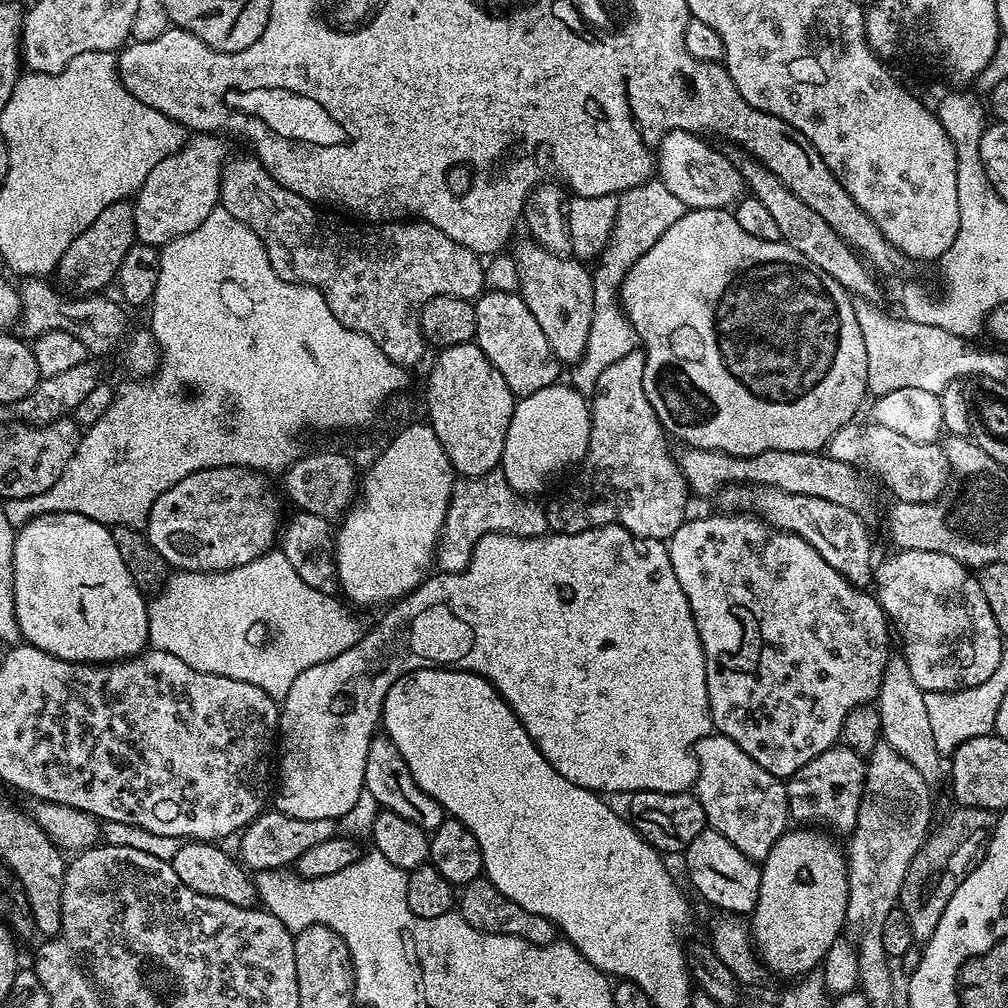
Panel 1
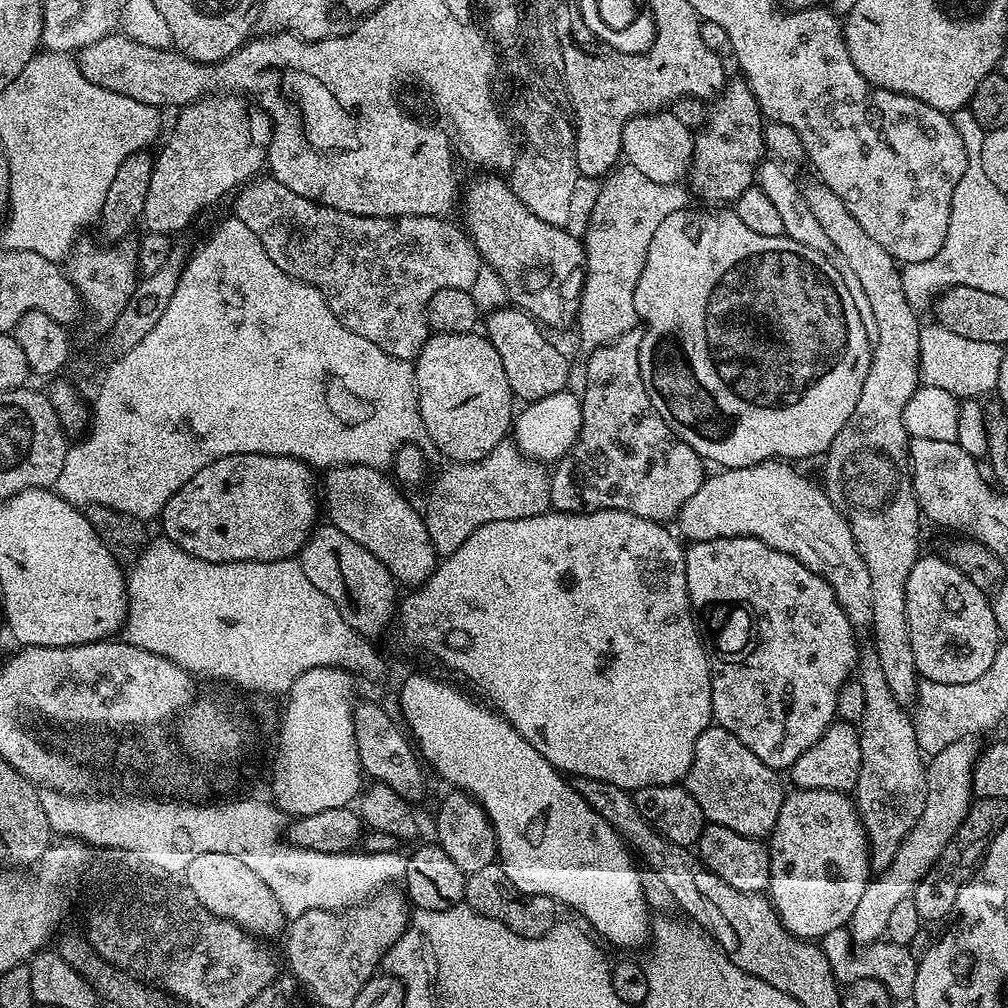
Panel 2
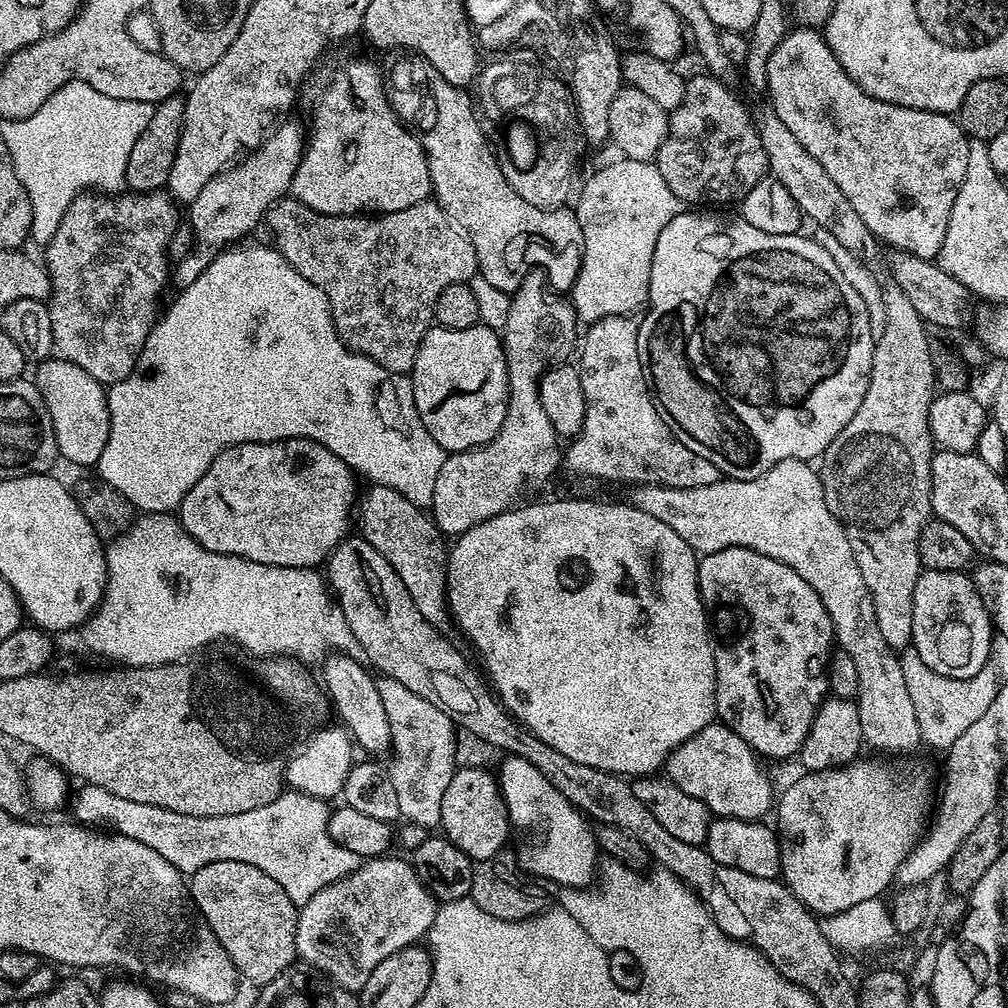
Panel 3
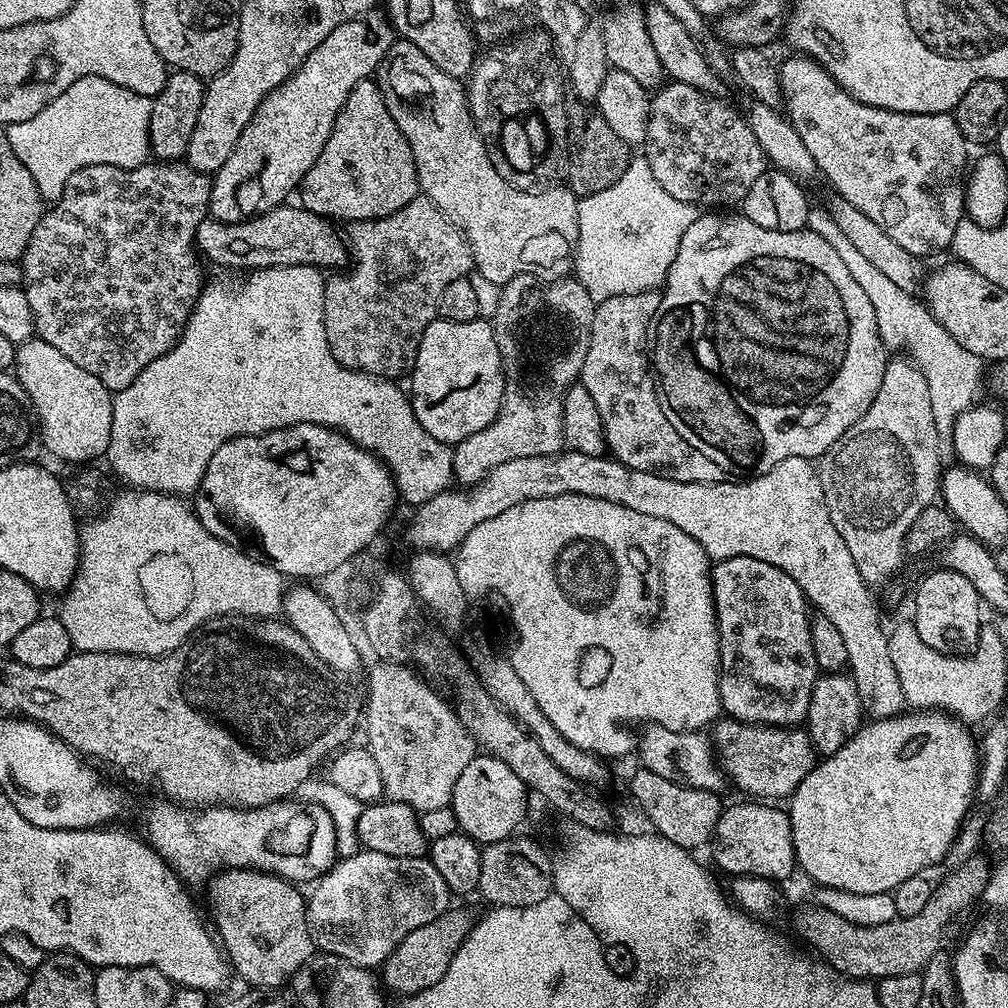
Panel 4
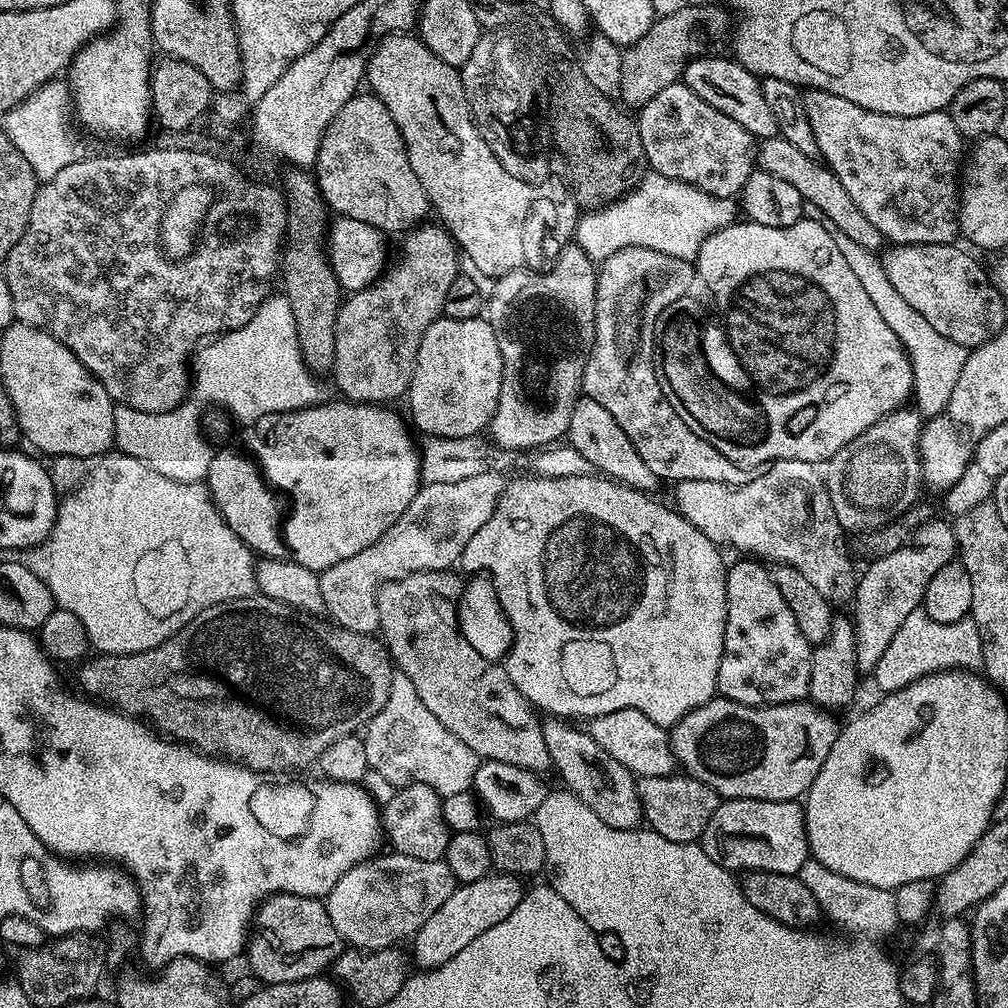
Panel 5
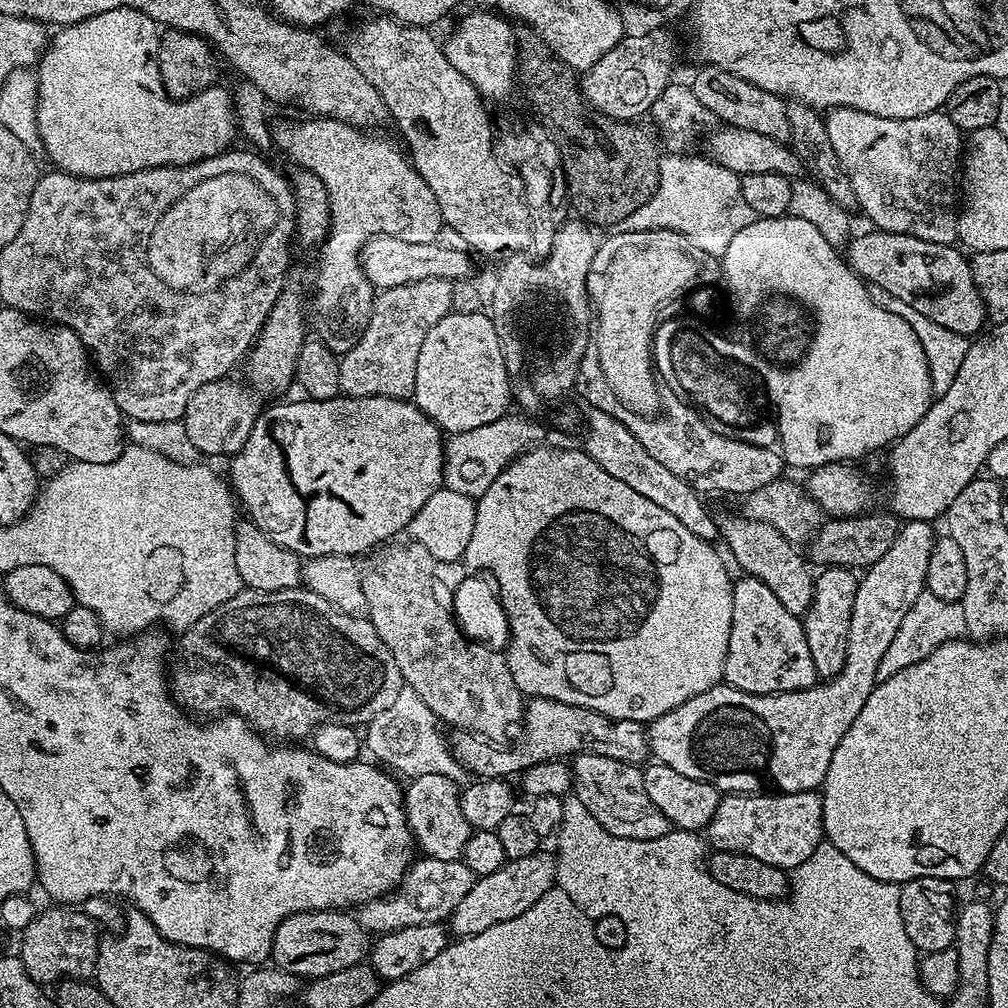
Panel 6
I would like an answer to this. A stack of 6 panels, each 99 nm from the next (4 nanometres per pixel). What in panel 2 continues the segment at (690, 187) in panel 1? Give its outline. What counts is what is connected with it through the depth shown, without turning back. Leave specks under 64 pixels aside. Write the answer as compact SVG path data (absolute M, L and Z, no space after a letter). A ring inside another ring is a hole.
M671 110L632 116L622 130L622 156L634 170L653 182L680 184L693 167L694 132L678 122Z

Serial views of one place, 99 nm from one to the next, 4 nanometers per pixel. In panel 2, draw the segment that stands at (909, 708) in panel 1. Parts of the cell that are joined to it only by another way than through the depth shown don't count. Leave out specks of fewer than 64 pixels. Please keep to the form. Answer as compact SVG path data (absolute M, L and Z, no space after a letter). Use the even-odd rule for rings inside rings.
M813 182L809 187L803 189L807 205L810 206L811 213L818 218L820 225L823 227L827 237L830 238L832 247L836 256L846 258L847 264L854 269L854 275L862 282L862 286L866 289L866 298L870 301L871 308L874 309L874 319L878 321L878 334L874 338L872 344L872 361L870 362L870 370L866 374L866 382L862 386L862 394L858 398L858 406L854 410L854 414L850 414L850 418L846 422L846 426L842 426L842 430L838 430L838 434L834 438L834 442L828 447L824 460L824 480L822 479L822 487L824 493L830 498L830 502L834 502L834 506L846 518L846 522L850 526L850 530L854 534L854 542L858 546L858 550L862 554L862 562L866 562L866 570L870 570L870 586L872 587L872 605L874 606L874 614L872 615L872 623L870 625L870 633L876 639L876 648L874 648L874 655L878 658L878 664L882 670L882 674L886 677L886 686L890 686L890 694L894 694L894 698L902 706L912 706L916 702L916 685L918 683L918 673L916 671L916 663L914 662L914 646L910 646L910 626L906 622L906 578L910 578L910 570L914 570L914 562L919 560L922 555L920 549L920 520L922 521L922 513L918 506L918 498L914 494L914 486L912 485L912 473L908 462L908 441L910 439L906 426L904 425L904 411L906 410L906 402L910 402L910 398L915 394L916 389L921 387L922 381L920 377L920 362L919 362L919 336L922 327L922 320L919 320L917 309L910 306L910 302L906 298L906 290L902 288L902 278L900 273L902 271L901 265L891 256L886 254L886 250L882 250L882 246L878 246L878 242L874 242L874 238L870 238L870 234L866 234L866 230L862 230L862 226L854 219L854 214L850 214L850 210L846 210L846 202L842 202L842 198L838 198L838 194L834 194L825 188L819 182Z

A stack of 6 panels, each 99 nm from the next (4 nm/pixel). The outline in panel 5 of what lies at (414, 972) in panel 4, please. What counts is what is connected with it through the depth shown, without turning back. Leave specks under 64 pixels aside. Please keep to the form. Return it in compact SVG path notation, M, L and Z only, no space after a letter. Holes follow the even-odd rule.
M490 874L486 878L478 878L478 882L457 886L450 898L446 898L446 902L442 902L442 906L438 906L438 910L434 910L434 914L430 914L430 918L426 918L424 925L416 931L411 941L412 948L416 951L415 967L431 970L442 966L450 962L450 958L454 958L462 946L470 946L478 934L486 934L490 926L498 926L498 922L507 918L510 910L514 910L514 906L518 906L524 896L526 888L520 884L523 883L515 876Z

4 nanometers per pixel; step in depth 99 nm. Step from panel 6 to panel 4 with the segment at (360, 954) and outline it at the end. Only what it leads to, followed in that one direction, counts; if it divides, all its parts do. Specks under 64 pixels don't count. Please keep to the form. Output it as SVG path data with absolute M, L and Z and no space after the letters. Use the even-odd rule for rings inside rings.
M230 868L207 881L208 908L216 923L215 935L222 945L223 955L229 965L248 984L264 990L276 990L279 984L287 985L296 971L314 955L314 937L308 927L306 896L295 883L274 876L271 872L257 872L250 868Z

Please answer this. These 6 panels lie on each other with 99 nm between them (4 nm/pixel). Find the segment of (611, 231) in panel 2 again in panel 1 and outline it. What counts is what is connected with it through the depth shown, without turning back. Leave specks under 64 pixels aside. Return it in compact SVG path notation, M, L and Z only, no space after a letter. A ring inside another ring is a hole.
M656 178L647 180L645 184L627 188L619 197L619 202L611 241L591 269L594 318L590 322L590 336L586 338L584 357L571 369L572 387L585 394L594 392L598 374L602 374L608 366L638 348L634 326L618 303L620 287L630 266L634 266L634 262L638 262L638 258L642 258L642 254L646 254L646 250L650 250L650 246L654 246L654 242L658 242L658 238L662 238L662 234L666 234L666 230L670 230L670 226L674 226L674 222L678 222L678 218L682 218L686 211L684 204L678 202L678 198L674 198L674 194L670 194L670 190L666 190L666 186Z

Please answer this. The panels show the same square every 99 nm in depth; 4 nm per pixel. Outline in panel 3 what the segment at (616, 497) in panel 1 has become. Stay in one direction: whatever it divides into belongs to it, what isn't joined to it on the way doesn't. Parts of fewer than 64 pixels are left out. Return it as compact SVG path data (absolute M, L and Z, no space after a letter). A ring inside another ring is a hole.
M608 315L598 322L587 325L590 340L582 340L588 352L586 362L590 366L604 366L604 380L581 380L585 400L585 420L579 434L573 437L566 448L566 468L592 480L609 480L612 484L661 484L667 488L693 488L710 486L722 479L722 473L714 462L689 445L678 442L676 436L662 421L656 402L652 397L651 383L645 373L640 356L640 323L631 315Z

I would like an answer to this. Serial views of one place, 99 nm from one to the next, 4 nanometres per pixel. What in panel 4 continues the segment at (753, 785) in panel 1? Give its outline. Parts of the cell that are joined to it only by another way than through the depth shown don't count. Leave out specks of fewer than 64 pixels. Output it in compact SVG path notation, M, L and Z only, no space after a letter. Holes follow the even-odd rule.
M649 724L643 731L645 731L644 741L640 744L639 763L646 770L662 778L670 778L670 782L678 782L682 786L707 792L719 793L720 787L726 784L726 777L720 771L712 741L703 731L675 732L657 724Z

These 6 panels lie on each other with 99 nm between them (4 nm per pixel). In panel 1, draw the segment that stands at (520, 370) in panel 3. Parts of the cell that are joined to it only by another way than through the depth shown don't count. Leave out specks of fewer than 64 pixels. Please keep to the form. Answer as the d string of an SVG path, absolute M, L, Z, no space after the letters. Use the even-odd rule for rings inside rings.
M500 470L487 472L484 476L457 479L452 489L452 496L448 500L448 509L446 510L444 525L440 531L440 538L436 542L435 567L441 572L449 572L450 574L458 574L462 570L466 570L474 546L481 538L491 532L521 536L522 538L545 535L549 531L548 513L541 505L539 508L532 500L535 499L514 491L506 482L503 471Z

